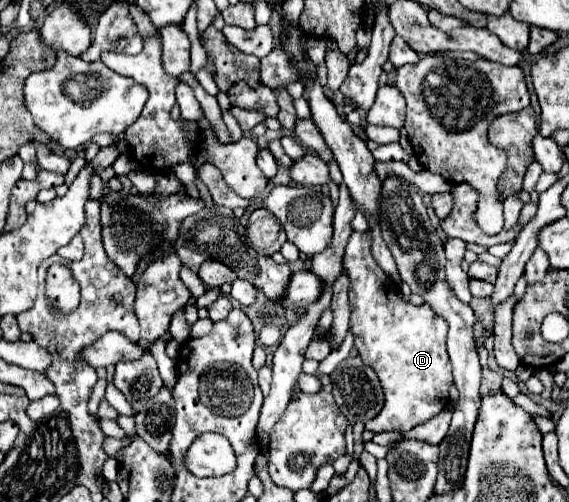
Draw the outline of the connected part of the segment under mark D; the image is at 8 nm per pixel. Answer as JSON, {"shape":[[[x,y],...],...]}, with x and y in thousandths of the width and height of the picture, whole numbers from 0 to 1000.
{"shape":[[[620,460],[613,472],[613,484],[606,492],[606,516],[603,528],[613,544],[617,556],[617,580],[613,580],[613,596],[617,596],[617,659],[624,667],[624,695],[631,699],[634,715],[652,727],[663,747],[666,759],[673,767],[673,783],[677,783],[677,811],[673,819],[641,843],[641,855],[659,859],[659,863],[673,863],[673,859],[719,859],[754,835],[761,835],[768,823],[775,823],[782,815],[782,795],[789,791],[789,771],[796,763],[796,743],[793,743],[793,719],[786,707],[786,643],[779,639],[779,631],[772,631],[764,620],[757,620],[757,608],[743,604],[743,608],[726,608],[715,604],[701,592],[701,576],[691,560],[684,560],[673,544],[673,536],[663,528],[663,520],[652,508],[652,460],[631,464]]]}

